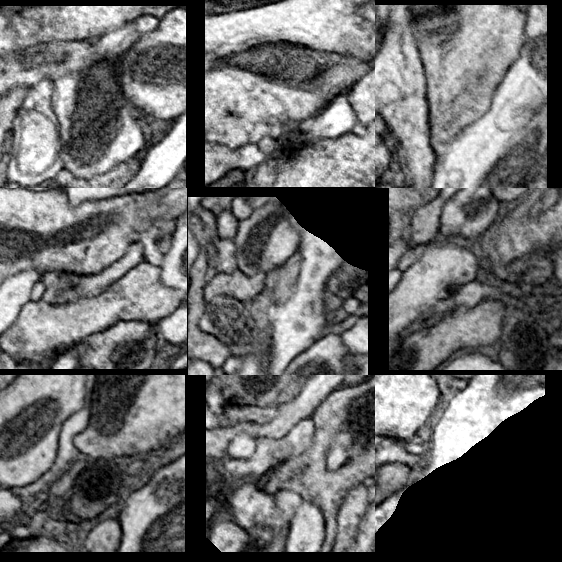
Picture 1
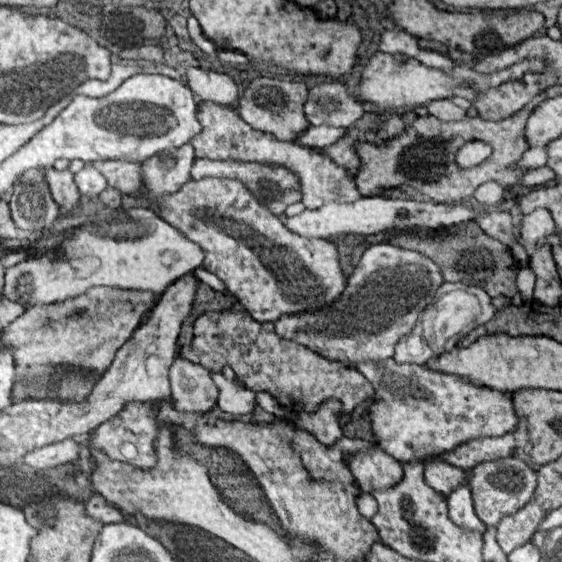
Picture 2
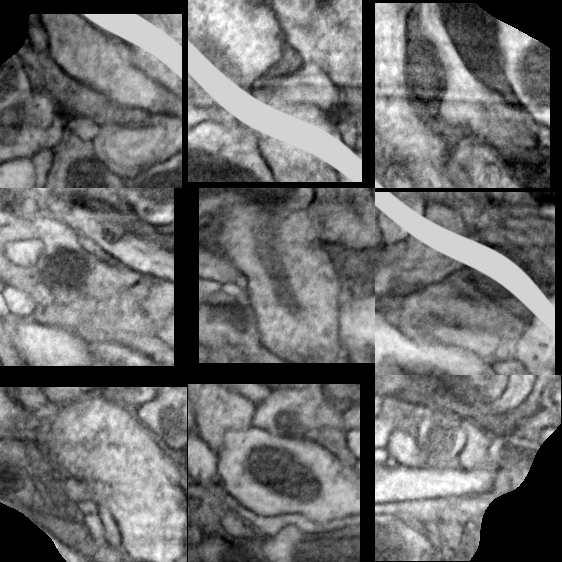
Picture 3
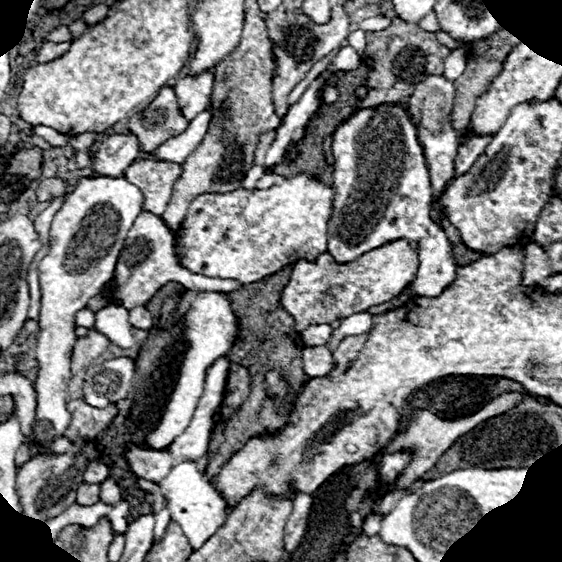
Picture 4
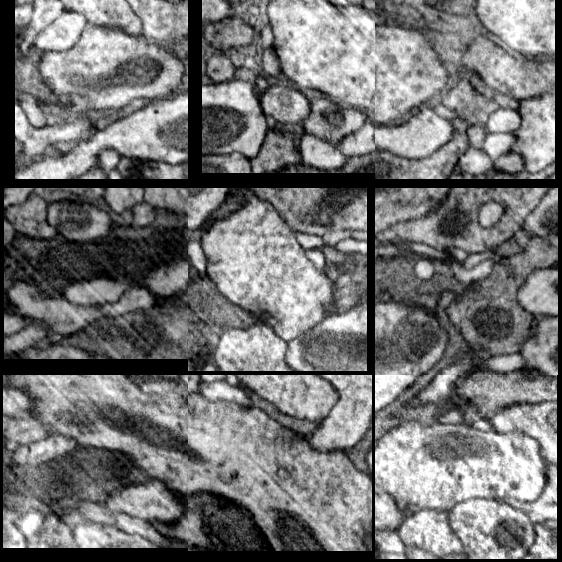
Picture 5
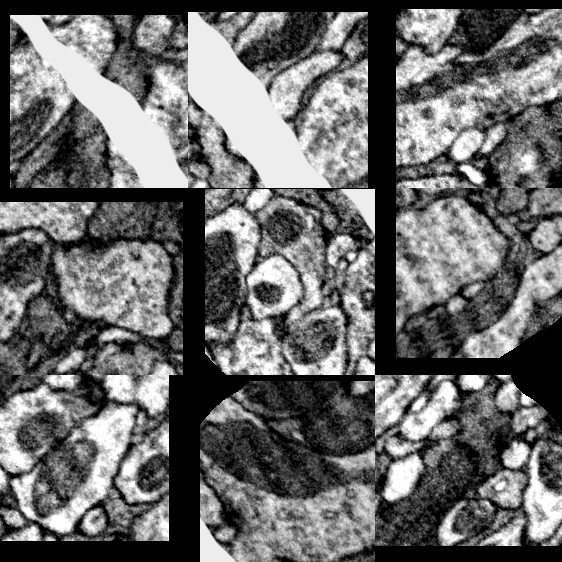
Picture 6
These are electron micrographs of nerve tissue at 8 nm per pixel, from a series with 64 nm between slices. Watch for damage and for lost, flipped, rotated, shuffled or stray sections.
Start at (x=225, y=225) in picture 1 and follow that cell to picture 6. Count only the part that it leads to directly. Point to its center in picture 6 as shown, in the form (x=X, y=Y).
(x=506, y=401)

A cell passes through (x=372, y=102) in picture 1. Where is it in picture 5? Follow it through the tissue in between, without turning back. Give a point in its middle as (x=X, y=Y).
(x=190, y=381)

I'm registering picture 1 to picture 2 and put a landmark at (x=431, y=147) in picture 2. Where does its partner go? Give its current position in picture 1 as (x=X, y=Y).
(x=374, y=426)

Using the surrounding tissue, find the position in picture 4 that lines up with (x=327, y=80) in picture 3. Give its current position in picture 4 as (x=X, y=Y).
(x=441, y=290)

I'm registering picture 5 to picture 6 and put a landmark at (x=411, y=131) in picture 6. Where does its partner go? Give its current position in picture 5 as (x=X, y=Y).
(x=245, y=439)

